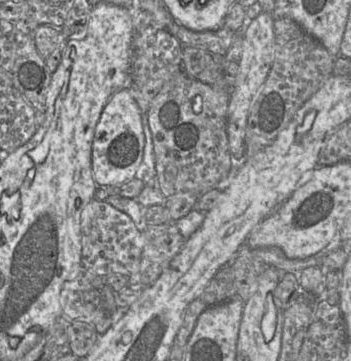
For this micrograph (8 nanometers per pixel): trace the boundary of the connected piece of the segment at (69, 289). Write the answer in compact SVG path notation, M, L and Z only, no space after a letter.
M82 266L78 275L64 283L60 293L61 318L70 322L81 320L91 323L99 335L112 325L111 313L105 307L101 289L103 277Z

